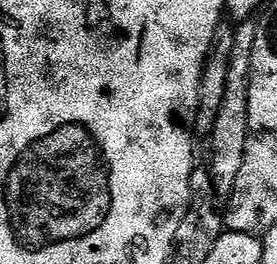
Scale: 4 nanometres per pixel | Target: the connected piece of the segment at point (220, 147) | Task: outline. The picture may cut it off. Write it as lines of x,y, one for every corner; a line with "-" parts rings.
242,21
235,29
235,47
231,47
231,67
227,70
227,91
223,94
223,104
219,106
219,115
211,134
213,154
209,157
207,168
218,198
228,199
233,193
235,179
239,179
239,170
243,167
245,144
249,142
249,72
251,72
251,55
255,47
257,21

